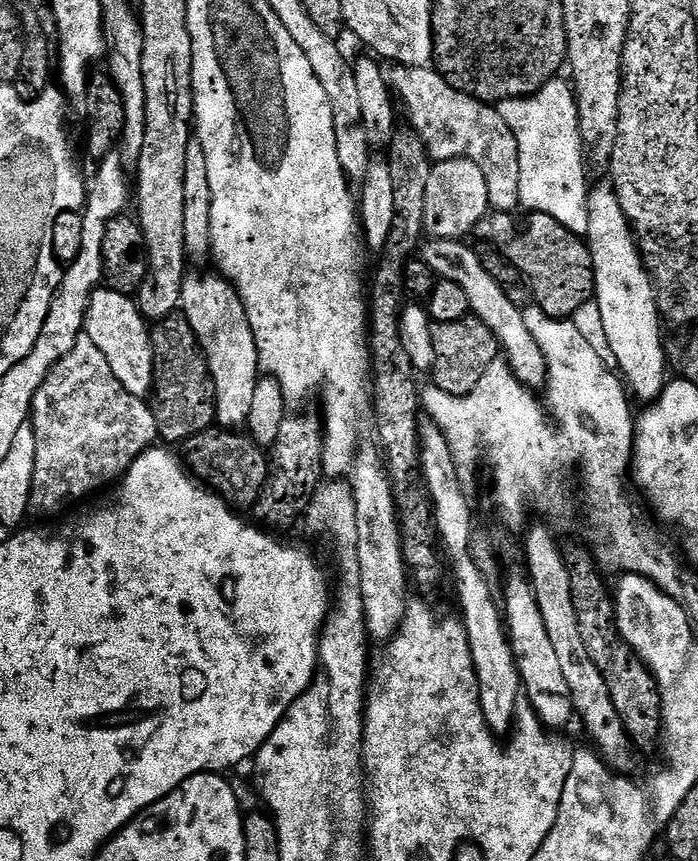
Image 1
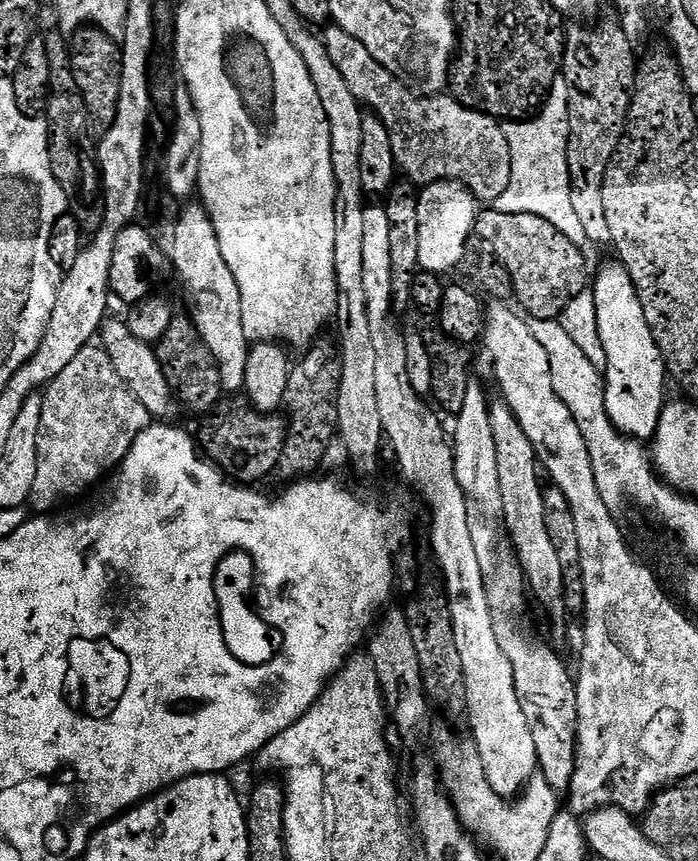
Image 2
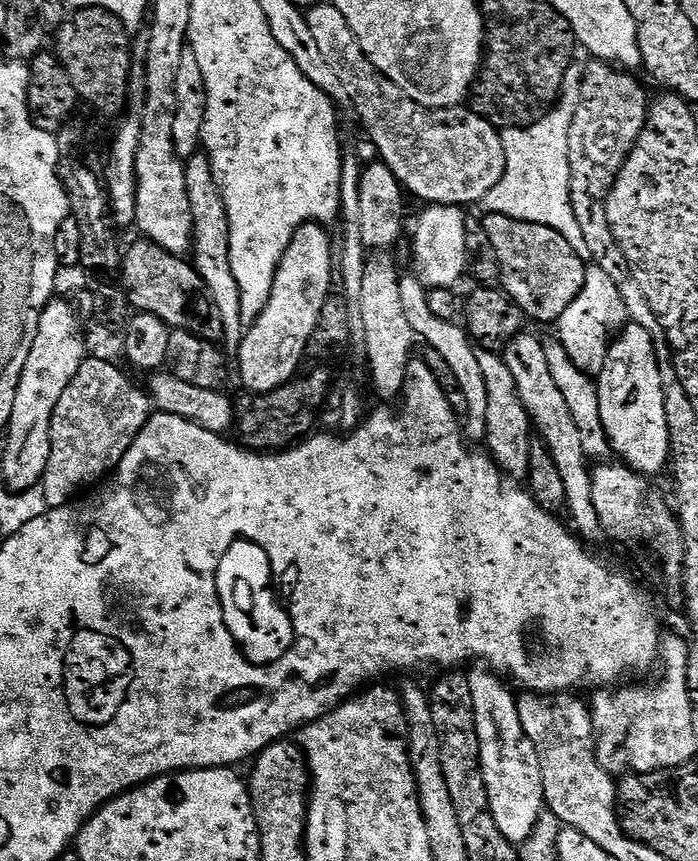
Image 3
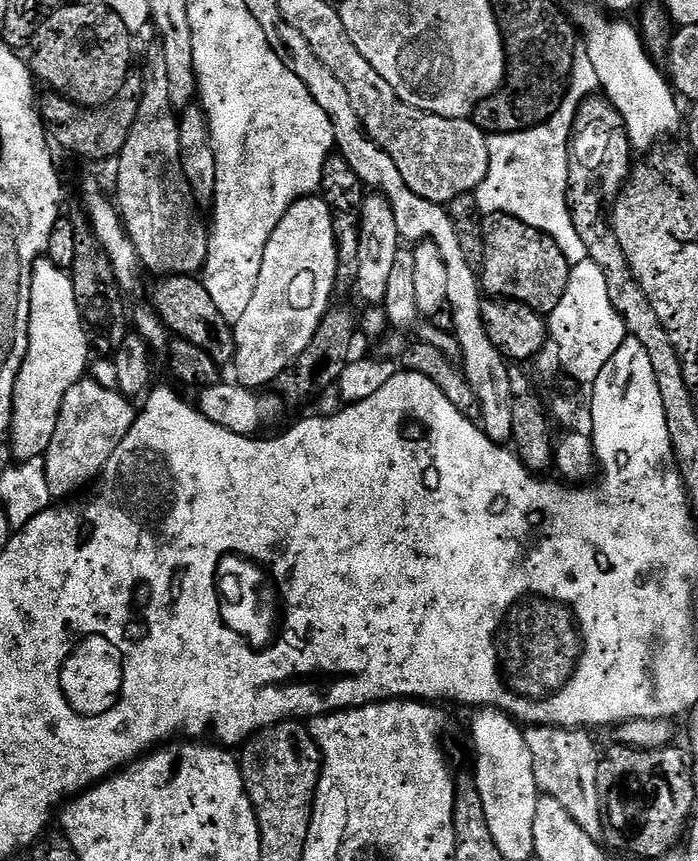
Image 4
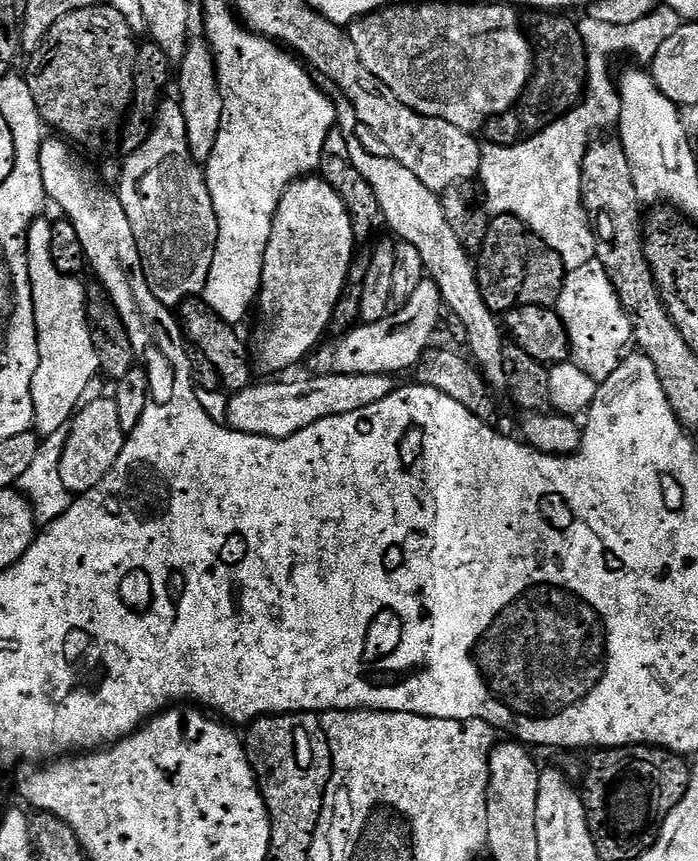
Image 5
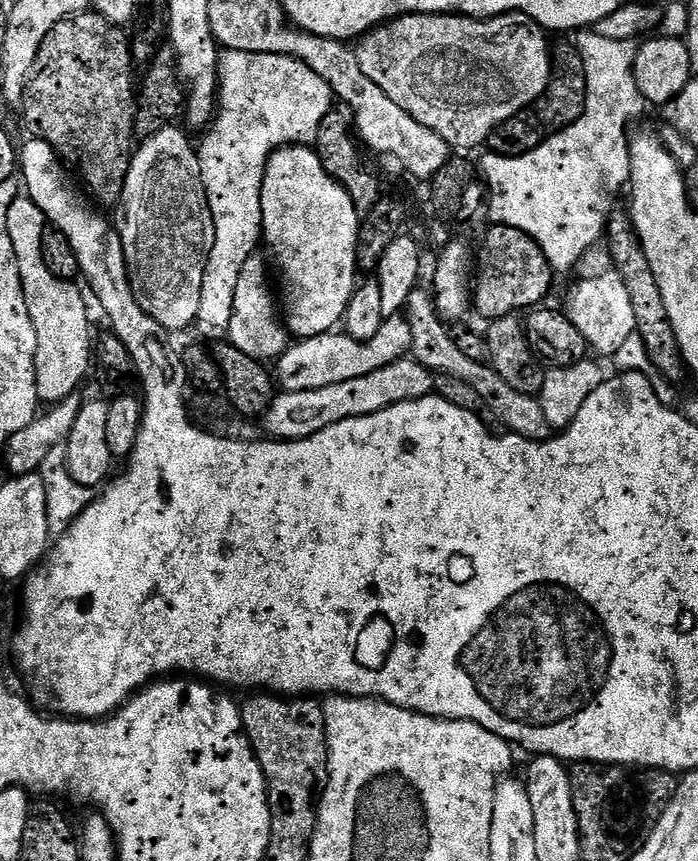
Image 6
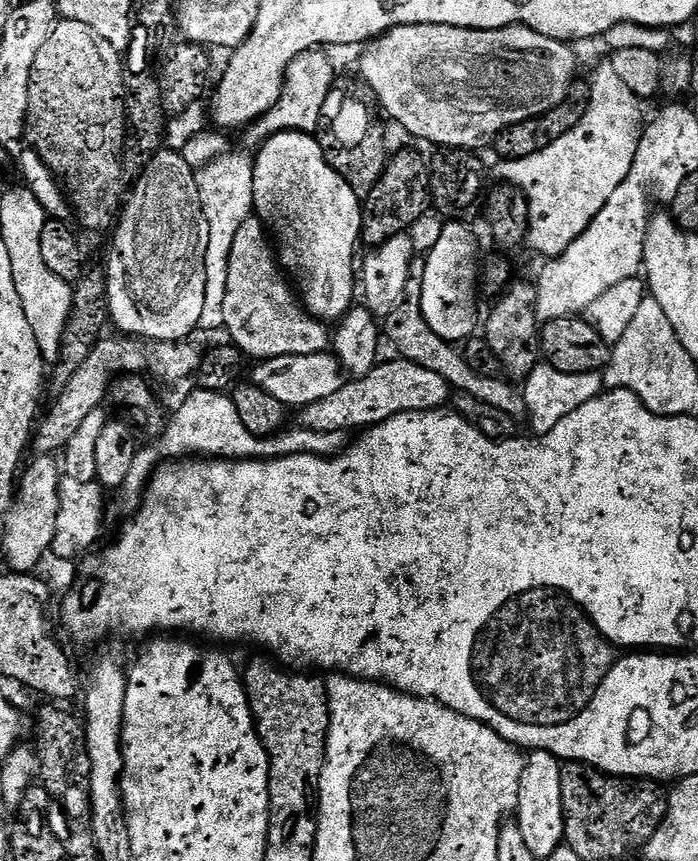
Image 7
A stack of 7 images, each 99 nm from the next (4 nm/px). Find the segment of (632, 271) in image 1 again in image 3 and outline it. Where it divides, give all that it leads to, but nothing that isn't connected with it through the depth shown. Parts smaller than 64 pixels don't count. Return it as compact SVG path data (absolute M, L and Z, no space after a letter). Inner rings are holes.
M628 322L620 337L608 346L605 368L598 377L600 389L599 427L604 427L619 459L633 472L653 474L669 467L666 406L662 398L662 378L656 361L652 335L642 326Z

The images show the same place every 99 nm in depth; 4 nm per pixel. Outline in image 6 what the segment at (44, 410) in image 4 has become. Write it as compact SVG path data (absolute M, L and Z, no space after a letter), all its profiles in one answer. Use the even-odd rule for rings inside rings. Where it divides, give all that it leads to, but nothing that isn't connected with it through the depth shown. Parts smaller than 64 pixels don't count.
M27 194L17 195L15 202L12 203L10 210L8 211L8 233L10 234L10 242L14 246L14 254L16 255L16 261L18 262L18 274L20 275L22 290L24 291L24 297L26 298L26 310L30 310L30 318L34 322L34 334L38 338L38 346L36 347L36 394L43 403L45 400L45 405L55 406L59 404L60 401L65 400L68 396L77 395L78 389L76 389L76 387L83 382L84 375L86 375L87 372L89 375L90 365L94 360L94 336L92 340L91 334L88 333L88 308L84 305L83 294L75 288L77 286L75 283L54 278L54 274L50 274L50 270L42 258L42 234L44 233L45 227L46 219L43 210L36 206Z

